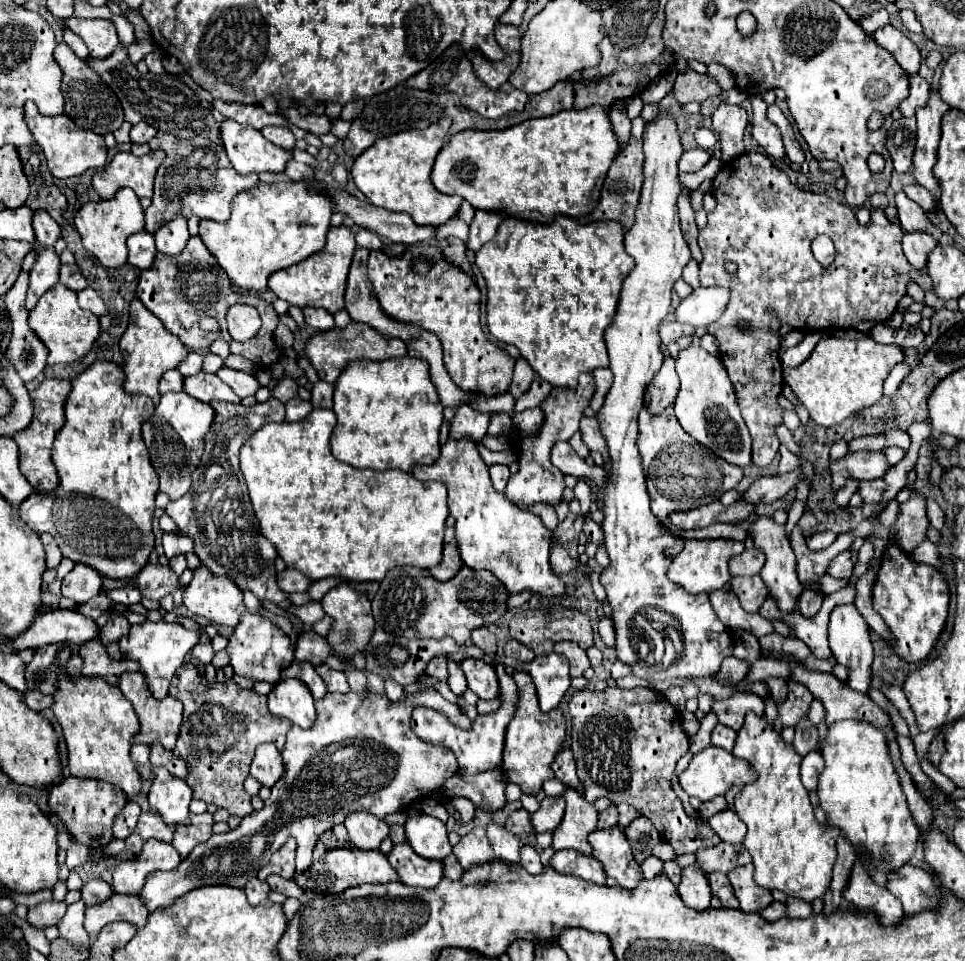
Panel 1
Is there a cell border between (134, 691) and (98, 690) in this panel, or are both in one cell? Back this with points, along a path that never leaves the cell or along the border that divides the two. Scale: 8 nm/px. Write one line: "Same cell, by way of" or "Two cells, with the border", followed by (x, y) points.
Two cells, with the border (119, 686), (121, 693), (133, 705), (133, 709), (135, 709), (141, 724), (140, 731), (133, 737), (132, 742), (134, 744)

